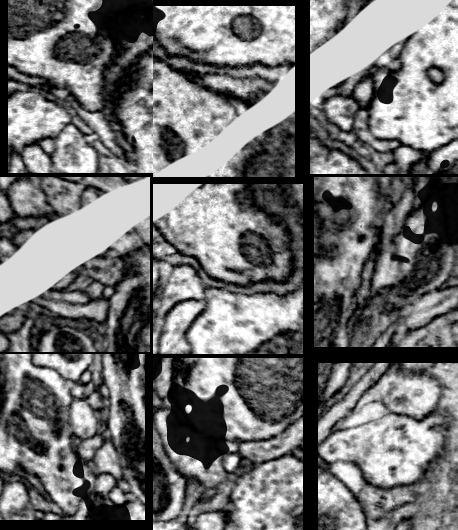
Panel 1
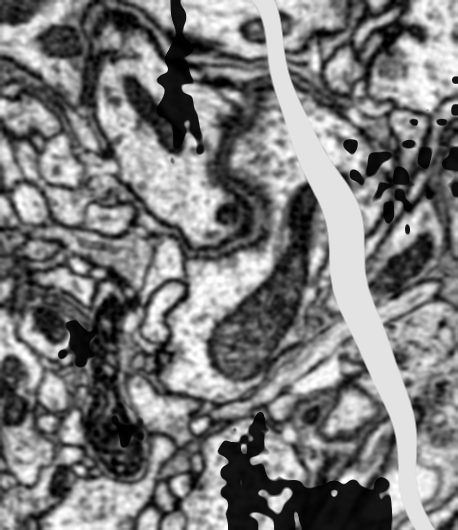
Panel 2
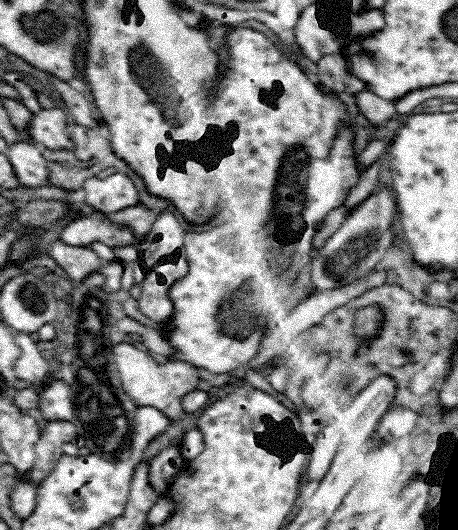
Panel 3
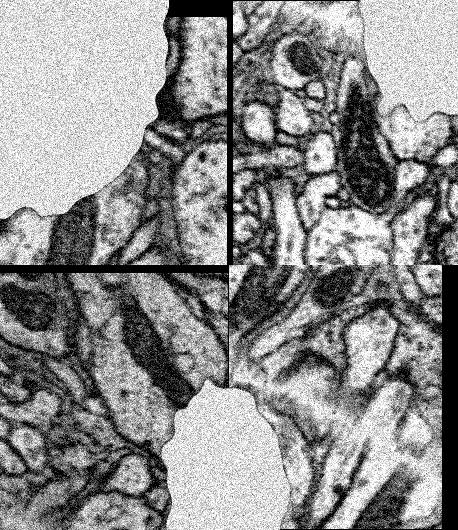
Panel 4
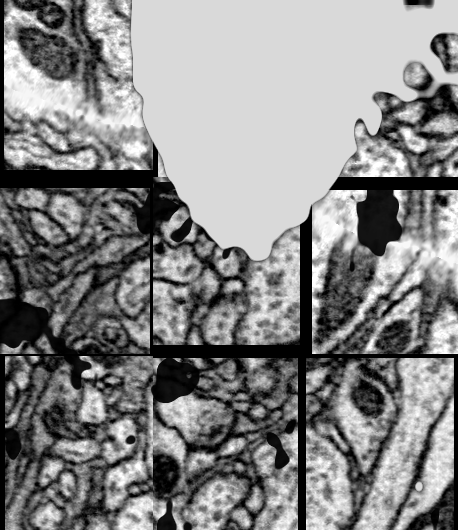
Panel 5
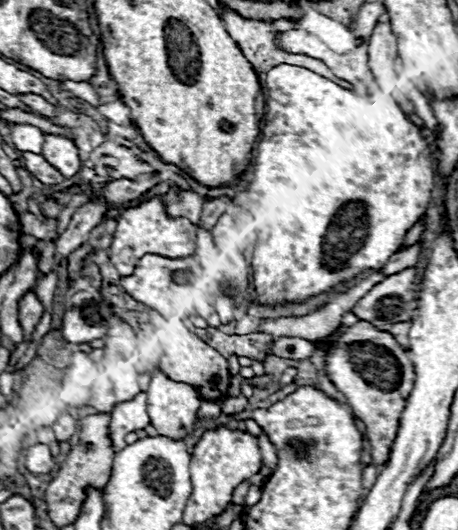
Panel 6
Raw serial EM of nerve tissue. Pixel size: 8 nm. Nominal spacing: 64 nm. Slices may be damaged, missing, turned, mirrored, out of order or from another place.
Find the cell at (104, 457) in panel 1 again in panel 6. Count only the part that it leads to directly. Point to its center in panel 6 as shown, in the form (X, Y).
(118, 384)

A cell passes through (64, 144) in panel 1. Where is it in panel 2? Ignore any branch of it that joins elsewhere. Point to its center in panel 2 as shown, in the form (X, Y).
(58, 164)

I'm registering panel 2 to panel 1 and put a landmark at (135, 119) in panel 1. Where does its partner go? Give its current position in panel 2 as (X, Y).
(120, 124)

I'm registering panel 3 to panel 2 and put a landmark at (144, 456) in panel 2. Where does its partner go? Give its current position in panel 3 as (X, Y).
(133, 439)

